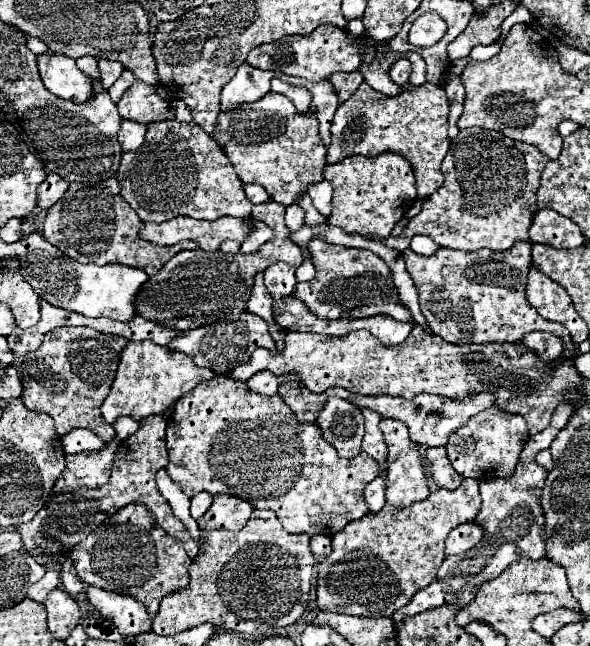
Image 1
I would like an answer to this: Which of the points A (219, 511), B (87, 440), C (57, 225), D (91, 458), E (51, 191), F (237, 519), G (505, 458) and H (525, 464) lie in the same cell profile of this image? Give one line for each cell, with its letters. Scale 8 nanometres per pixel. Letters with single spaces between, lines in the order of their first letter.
A F
B
C
D
E
G
H

